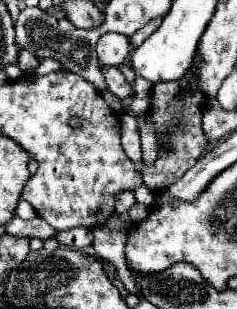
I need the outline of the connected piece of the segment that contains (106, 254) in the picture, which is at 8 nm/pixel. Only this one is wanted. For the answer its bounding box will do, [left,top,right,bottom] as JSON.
[92,227,138,293]

